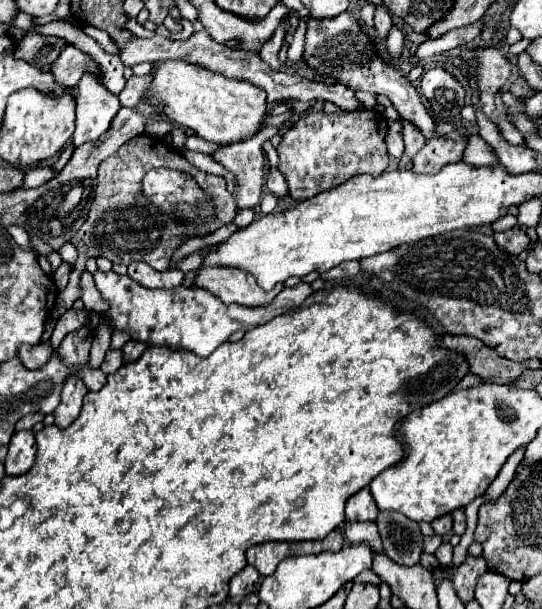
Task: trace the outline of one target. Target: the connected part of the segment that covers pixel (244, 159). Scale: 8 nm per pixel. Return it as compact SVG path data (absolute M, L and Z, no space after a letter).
M266 127L247 142L223 146L221 150L211 154L211 158L225 170L229 170L235 178L235 188L231 192L233 196L237 196L237 210L253 208L259 204L265 176L263 142L271 139L277 132L277 127Z

